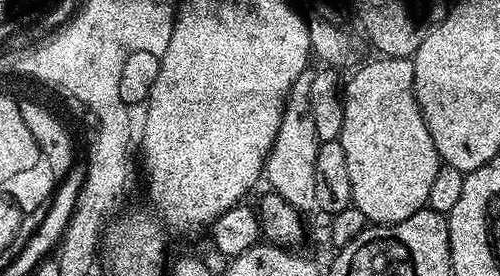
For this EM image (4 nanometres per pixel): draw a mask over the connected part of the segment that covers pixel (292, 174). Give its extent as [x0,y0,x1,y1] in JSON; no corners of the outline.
[264,70,320,210]

